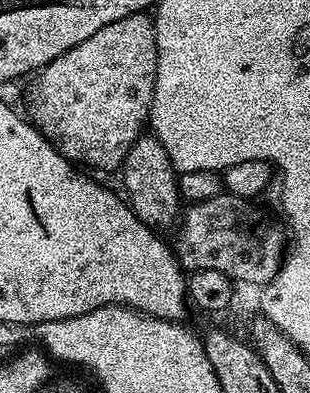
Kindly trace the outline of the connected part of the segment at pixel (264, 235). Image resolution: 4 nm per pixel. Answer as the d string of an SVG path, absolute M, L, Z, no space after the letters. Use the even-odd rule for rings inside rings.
M221 192L213 196L213 200L192 202L182 211L181 221L177 226L179 235L175 242L173 241L173 253L184 271L213 268L213 272L225 272L225 276L229 276L236 283L248 282L255 286L254 288L262 288L273 280L273 276L279 274L285 257L285 230L280 223L279 226L269 215L262 214L248 199Z

